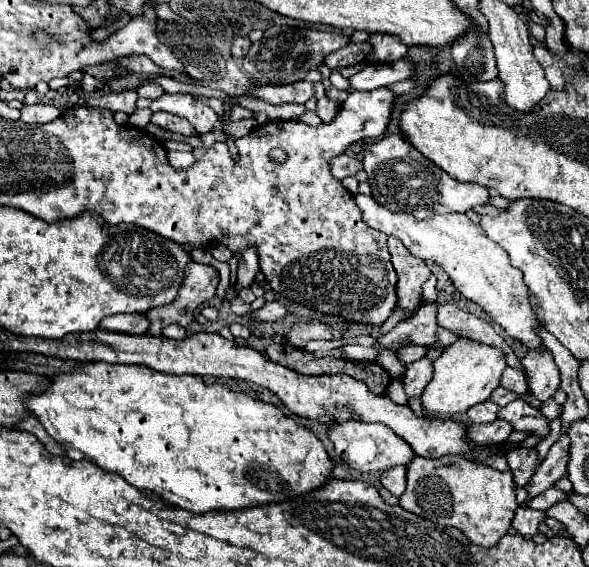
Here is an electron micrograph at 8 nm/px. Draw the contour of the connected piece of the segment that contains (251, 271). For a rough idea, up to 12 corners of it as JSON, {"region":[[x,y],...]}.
{"region":[[243,249],[235,291],[249,287],[259,273],[257,249]]}

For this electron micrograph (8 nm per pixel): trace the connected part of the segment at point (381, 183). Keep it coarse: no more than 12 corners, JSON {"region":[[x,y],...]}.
{"region":[[373,143],[363,163],[375,201],[423,219],[489,205],[407,145]]}

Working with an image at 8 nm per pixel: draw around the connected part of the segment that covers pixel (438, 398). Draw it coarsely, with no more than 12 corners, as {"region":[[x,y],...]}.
{"region":[[457,339],[421,395],[435,417],[483,403],[505,353]]}

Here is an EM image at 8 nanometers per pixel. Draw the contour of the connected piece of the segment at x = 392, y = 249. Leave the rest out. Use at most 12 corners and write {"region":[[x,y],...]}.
{"region":[[397,237],[389,253],[397,273],[395,291],[411,317],[419,309],[421,287],[431,277],[425,261]]}

